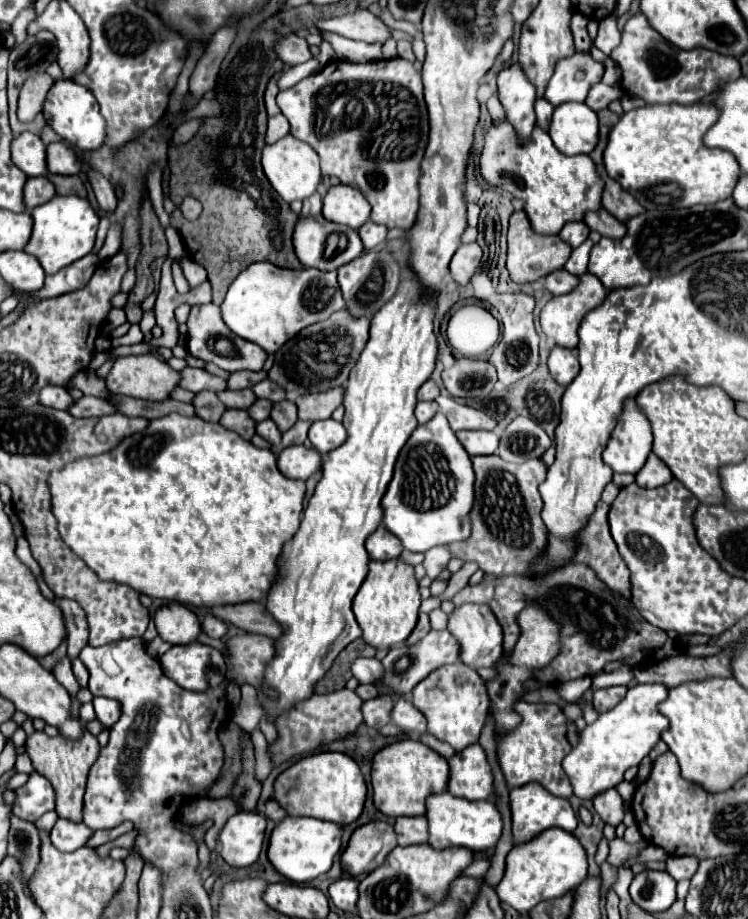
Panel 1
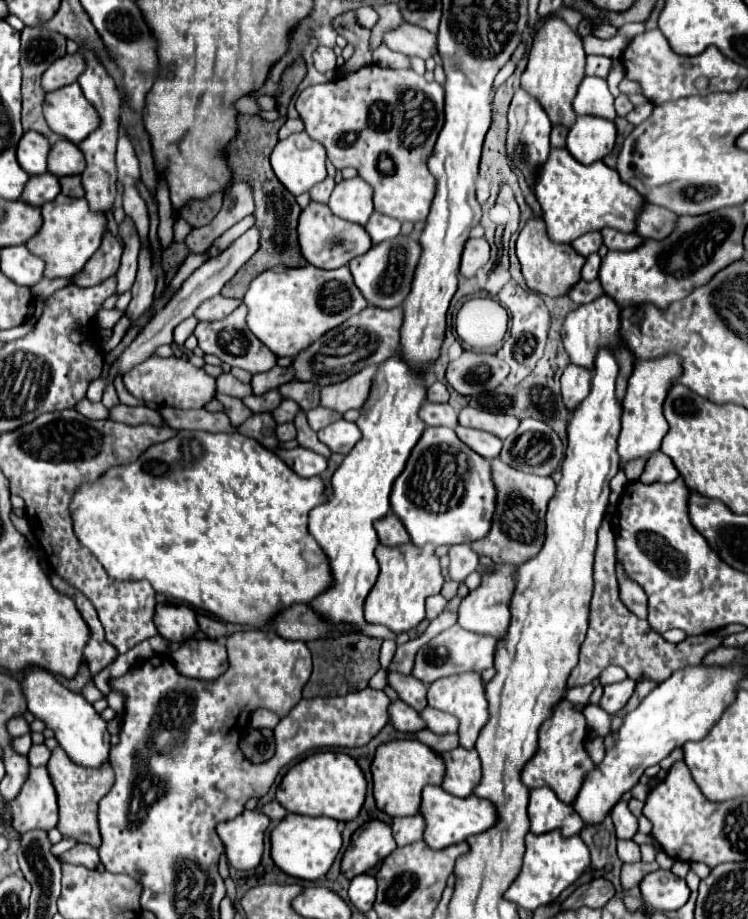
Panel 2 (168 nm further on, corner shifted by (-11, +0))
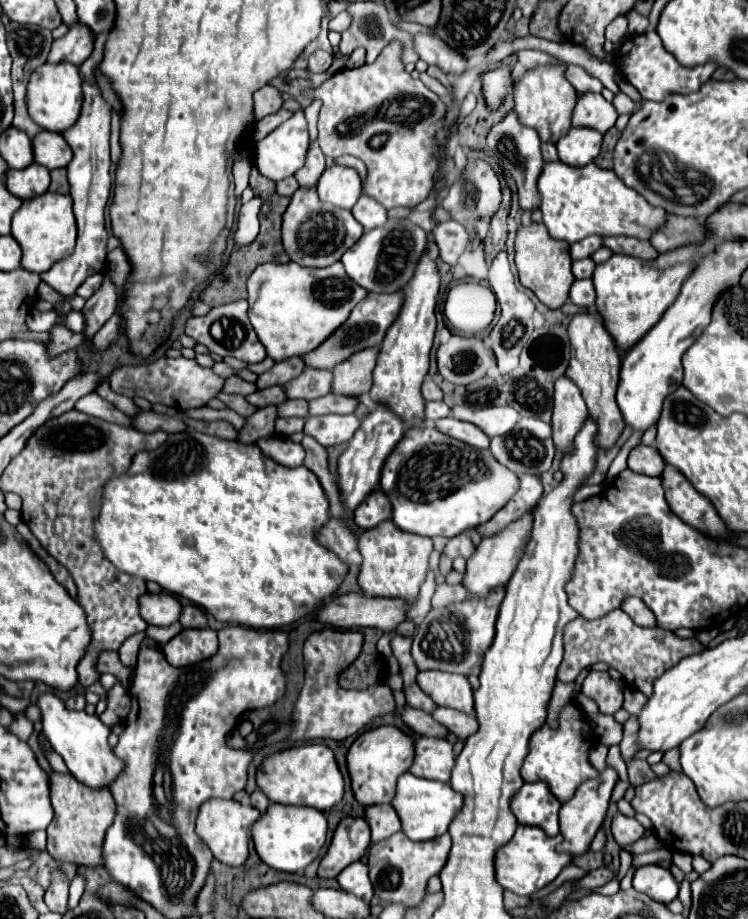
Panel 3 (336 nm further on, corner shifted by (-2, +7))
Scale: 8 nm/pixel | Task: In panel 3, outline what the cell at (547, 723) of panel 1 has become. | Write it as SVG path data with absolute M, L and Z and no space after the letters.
M568 704L560 714L558 730L552 730L550 726L546 728L544 724L540 730L532 734L530 744L528 744L528 756L524 758L524 766L522 766L524 782L542 780L550 786L550 790L560 802L568 802L582 782L590 778L598 778L598 770L588 760L588 752L594 744L596 744L594 732L592 732L590 722L586 720L586 714L582 710L578 712L574 704Z

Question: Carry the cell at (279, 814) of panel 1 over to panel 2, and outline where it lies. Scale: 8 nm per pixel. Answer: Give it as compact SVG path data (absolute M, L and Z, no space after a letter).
M269 801L269 803L263 807L263 813L265 813L269 819L275 819L275 821L281 821L281 819L287 815L287 811L285 811L277 801Z

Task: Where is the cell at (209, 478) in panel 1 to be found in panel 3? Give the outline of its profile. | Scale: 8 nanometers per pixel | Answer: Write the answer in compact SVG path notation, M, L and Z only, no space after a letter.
M190 430L190 432L180 432L180 434L170 434L168 440L152 450L152 452L140 452L134 456L132 466L126 474L112 478L104 486L104 500L102 500L102 510L100 518L96 520L96 538L98 544L104 552L104 556L122 572L140 576L144 580L154 580L158 582L166 592L184 596L194 604L200 604L206 612L210 612L218 622L226 624L242 624L248 628L280 628L288 626L306 614L314 612L322 600L330 598L340 584L344 582L348 574L348 564L342 562L338 556L334 556L328 548L318 544L316 540L316 530L322 528L328 520L328 500L326 494L316 478L314 472L310 472L306 466L298 468L286 468L276 464L274 460L266 458L256 444L242 444L238 440L222 440L216 436L206 436L202 432Z

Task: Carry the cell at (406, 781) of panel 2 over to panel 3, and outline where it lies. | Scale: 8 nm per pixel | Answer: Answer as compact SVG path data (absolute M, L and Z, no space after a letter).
M380 726L360 734L346 754L346 766L348 766L354 798L362 806L390 802L394 798L396 780L398 776L408 772L412 758L414 758L412 738L394 726Z

